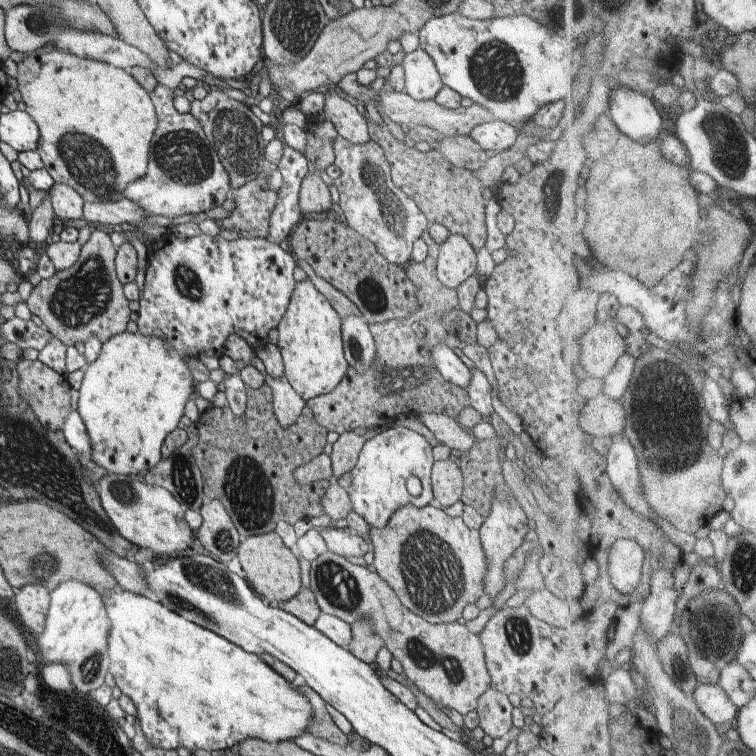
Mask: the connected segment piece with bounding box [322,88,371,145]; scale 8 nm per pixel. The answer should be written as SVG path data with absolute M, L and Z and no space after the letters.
M333 88L322 91L326 95L324 116L332 122L339 137L354 145L367 144L371 140L368 124L366 116L360 115L359 107L338 96Z

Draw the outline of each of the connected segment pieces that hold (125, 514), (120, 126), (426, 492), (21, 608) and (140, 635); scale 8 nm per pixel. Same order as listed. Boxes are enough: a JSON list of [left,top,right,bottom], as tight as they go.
[[97,473,192,558],[16,48,158,201],[346,425,435,530],[12,584,50,635],[102,585,312,754]]

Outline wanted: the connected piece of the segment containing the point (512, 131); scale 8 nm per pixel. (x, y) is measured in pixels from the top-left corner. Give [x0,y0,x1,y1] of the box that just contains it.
[470,124,517,152]

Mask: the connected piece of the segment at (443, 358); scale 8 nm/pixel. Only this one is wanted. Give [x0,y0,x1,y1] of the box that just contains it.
[429,342,471,389]

